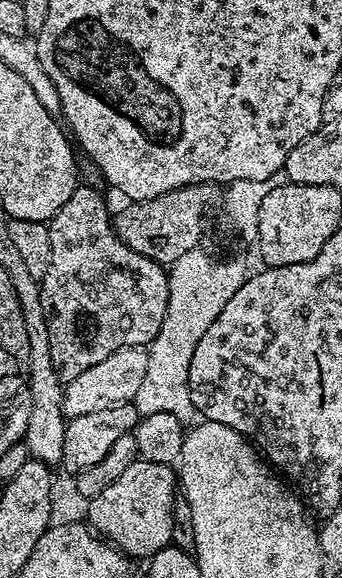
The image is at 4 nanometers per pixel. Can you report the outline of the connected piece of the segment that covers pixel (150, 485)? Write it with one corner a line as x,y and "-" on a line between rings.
137,458
136,463
130,465
130,469
126,469
126,473
122,473
122,477
118,477
118,481
113,481
103,493
98,493
98,497
91,499
87,504
88,516
86,519
93,531
99,533
109,543
119,547
125,555
151,557
157,555
163,547
171,544
172,514
176,498
178,498
177,472
169,464

